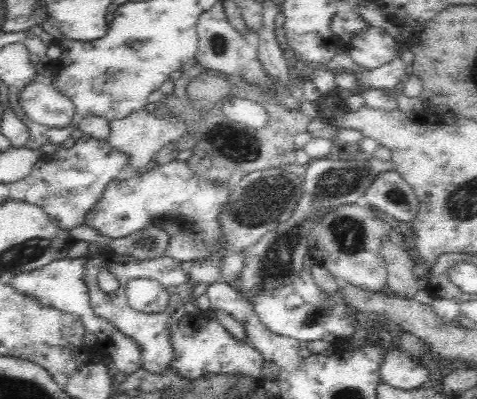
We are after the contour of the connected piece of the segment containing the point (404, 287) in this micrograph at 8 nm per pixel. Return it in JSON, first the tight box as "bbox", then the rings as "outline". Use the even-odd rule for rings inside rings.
{"bbox":[379,235,418,298],"outline":[[[388,235],[382,239],[379,252],[386,267],[385,287],[381,291],[413,298],[418,287],[415,280],[417,274],[410,254],[399,250]]]}

